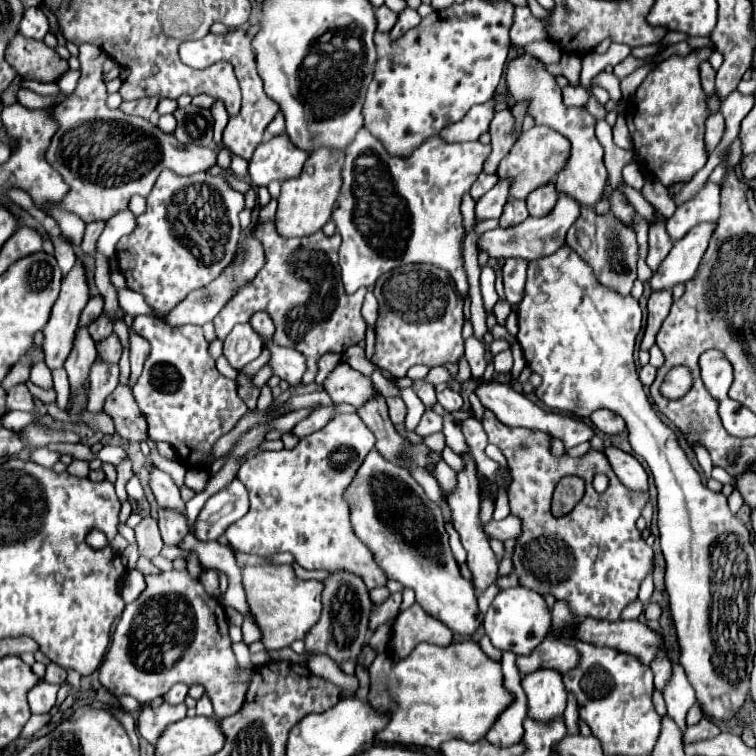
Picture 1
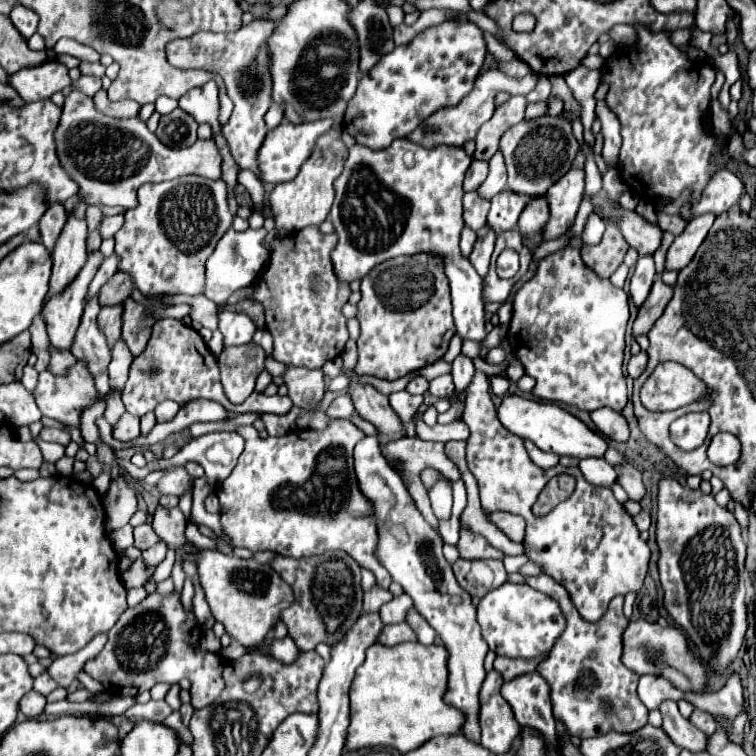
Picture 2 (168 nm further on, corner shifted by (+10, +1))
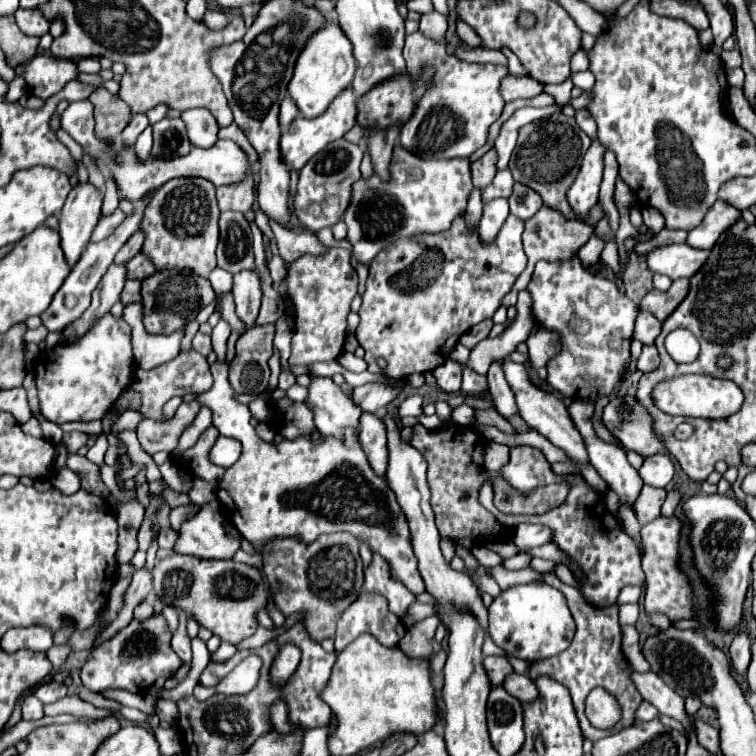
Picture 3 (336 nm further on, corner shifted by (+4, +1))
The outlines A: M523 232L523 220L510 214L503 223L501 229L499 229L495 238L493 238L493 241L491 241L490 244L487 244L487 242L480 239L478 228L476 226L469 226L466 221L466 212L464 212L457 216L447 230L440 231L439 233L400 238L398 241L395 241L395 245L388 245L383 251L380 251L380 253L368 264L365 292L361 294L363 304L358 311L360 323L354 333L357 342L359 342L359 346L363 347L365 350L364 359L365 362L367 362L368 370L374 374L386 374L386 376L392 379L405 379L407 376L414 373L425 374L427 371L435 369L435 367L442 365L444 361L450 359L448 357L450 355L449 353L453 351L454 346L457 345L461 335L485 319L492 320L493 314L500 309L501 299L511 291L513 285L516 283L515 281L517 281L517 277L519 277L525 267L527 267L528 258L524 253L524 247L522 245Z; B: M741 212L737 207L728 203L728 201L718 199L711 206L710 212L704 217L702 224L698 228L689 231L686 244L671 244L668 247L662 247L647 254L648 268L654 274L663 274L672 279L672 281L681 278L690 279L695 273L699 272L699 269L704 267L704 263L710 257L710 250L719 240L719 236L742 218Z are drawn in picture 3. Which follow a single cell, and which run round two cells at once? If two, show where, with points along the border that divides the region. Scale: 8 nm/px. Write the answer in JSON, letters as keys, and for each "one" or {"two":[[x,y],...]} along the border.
{"A":"one","B":{"two":[[685,244],[697,248],[709,250]]}}

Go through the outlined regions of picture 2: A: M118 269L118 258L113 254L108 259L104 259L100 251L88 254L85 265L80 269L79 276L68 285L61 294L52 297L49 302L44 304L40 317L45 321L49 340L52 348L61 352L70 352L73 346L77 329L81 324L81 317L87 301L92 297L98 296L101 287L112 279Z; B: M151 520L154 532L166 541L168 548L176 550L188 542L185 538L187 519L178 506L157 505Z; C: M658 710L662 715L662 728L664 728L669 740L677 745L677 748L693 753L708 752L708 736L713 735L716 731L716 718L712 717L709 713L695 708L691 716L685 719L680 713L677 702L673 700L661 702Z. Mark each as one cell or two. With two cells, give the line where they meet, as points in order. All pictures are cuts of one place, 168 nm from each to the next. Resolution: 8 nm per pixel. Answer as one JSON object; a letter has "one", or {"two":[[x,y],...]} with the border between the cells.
{"A":{"two":[[104,259],[89,281],[83,299],[85,303]]},"B":"one","C":{"two":[[687,719],[697,727],[707,736]]}}

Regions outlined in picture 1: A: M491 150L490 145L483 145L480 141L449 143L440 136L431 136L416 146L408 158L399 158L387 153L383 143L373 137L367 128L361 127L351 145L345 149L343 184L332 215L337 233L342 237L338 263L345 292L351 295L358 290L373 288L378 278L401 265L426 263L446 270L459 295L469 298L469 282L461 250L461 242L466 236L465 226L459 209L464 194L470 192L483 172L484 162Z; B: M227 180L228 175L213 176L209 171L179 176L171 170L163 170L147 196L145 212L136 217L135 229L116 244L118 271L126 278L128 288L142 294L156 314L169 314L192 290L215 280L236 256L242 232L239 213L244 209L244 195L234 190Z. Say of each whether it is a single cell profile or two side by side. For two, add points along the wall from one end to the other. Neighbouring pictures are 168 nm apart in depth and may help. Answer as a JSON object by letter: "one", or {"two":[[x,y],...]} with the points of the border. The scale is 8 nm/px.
{"A":"one","B":"one"}

